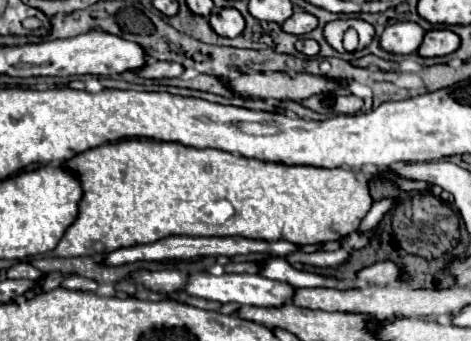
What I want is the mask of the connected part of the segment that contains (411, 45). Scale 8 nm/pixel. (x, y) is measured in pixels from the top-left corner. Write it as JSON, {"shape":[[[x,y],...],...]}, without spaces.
{"shape":[[[404,21],[384,29],[380,37],[380,47],[394,55],[410,55],[416,53],[424,37],[424,29],[416,23]]]}

